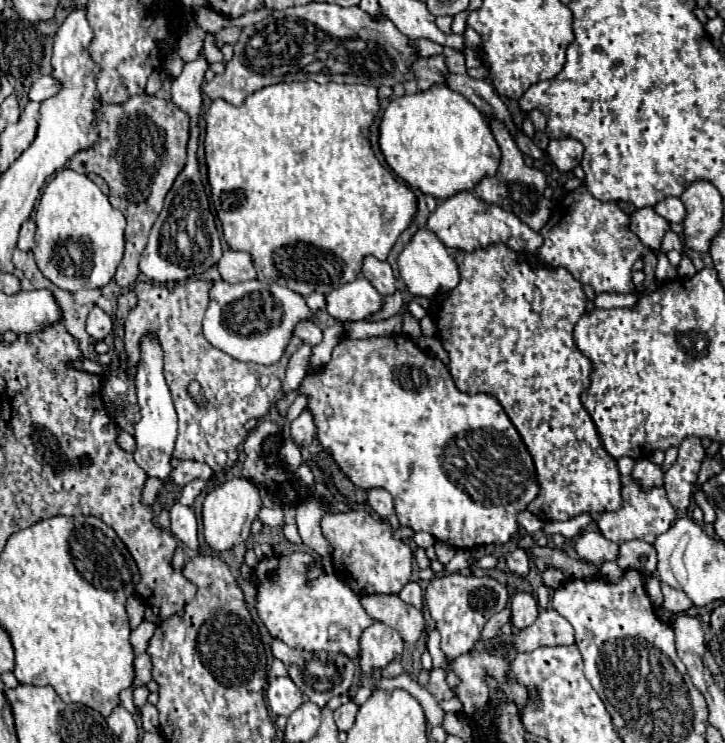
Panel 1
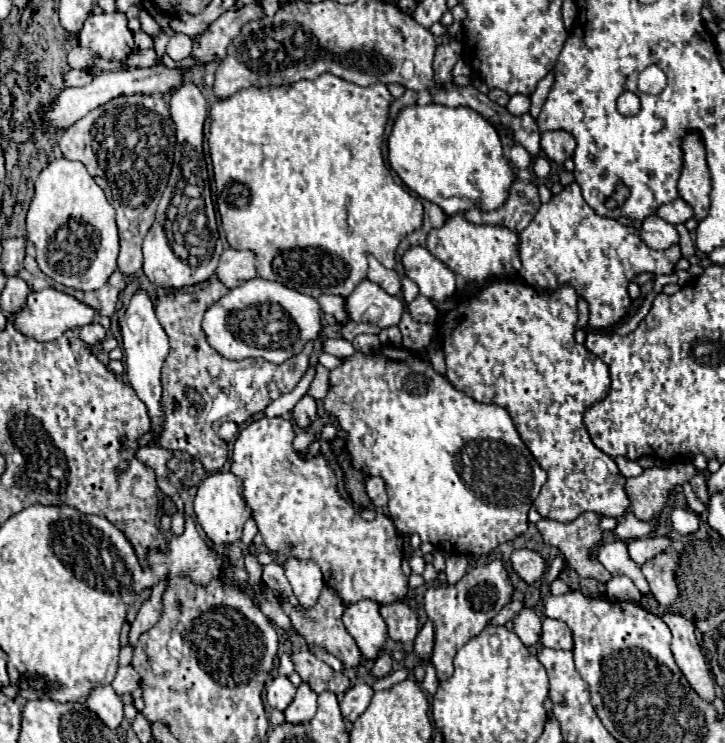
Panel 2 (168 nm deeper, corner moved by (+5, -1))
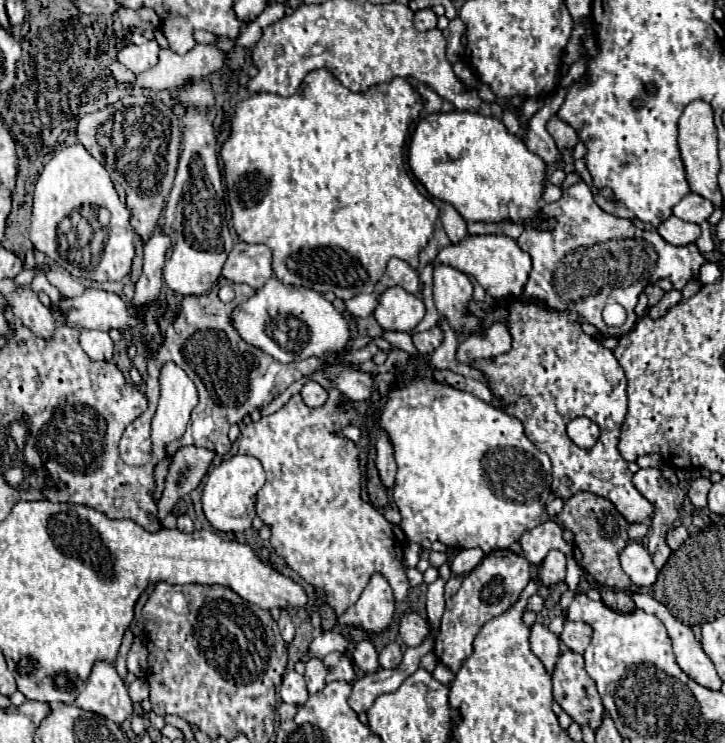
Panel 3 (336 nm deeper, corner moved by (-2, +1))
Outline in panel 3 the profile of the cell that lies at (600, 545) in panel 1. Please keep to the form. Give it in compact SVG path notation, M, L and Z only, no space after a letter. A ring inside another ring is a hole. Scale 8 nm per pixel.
M641 542L627 544L627 548L621 552L621 566L635 586L651 586L659 574L651 560L651 554Z

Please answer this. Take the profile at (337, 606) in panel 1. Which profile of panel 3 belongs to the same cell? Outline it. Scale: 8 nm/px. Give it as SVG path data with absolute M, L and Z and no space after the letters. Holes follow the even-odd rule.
M363 640L363 642L359 642L359 644L355 646L355 650L353 650L353 662L355 662L363 672L367 672L367 674L379 670L377 652L375 652L373 644L367 642L367 640Z

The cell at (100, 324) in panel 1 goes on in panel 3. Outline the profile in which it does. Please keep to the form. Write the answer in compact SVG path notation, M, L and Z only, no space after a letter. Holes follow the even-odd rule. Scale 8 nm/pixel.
M81 330L79 342L81 342L83 350L87 352L87 356L91 360L107 360L107 362L113 360L115 346L113 346L113 340L109 338L107 332L101 332L101 330Z

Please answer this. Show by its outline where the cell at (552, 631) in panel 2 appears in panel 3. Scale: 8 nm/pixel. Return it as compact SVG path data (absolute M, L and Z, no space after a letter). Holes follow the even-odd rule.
M567 622L565 630L559 636L573 652L583 654L585 648L591 642L591 626L587 626L585 622Z

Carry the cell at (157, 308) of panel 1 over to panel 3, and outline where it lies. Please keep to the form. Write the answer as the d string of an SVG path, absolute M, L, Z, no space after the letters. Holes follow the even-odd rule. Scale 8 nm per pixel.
M219 278L219 282L205 294L199 296L185 296L181 302L181 310L177 318L171 322L171 326L165 330L165 340L155 358L147 364L147 400L149 406L147 410L127 426L123 432L119 452L125 464L129 466L143 466L151 460L151 440L149 440L149 428L151 428L151 418L155 414L155 406L159 400L159 368L163 362L175 362L181 366L189 378L193 378L197 390L199 390L199 404L195 406L191 414L191 424L187 426L187 432L167 444L167 454L173 456L181 446L193 444L193 446L203 446L213 450L215 454L227 454L231 450L231 442L227 438L229 426L237 420L241 422L245 418L245 410L257 410L267 406L275 396L283 394L293 382L301 380L303 376L311 376L315 370L321 368L319 358L307 358L291 364L281 364L269 360L269 354L263 354L263 350L251 346L249 342L243 342L239 338L239 332L235 326L231 326L231 310L251 298L255 294L255 288L247 284L235 284L227 278ZM221 286L231 286L235 290L235 298L231 302L221 302L217 292ZM193 334L213 334L209 340L205 340L201 346L195 346L189 342Z

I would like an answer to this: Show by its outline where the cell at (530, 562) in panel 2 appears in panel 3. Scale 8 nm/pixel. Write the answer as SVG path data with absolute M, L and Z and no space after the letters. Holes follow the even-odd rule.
M551 550L547 554L547 558L543 560L543 564L541 564L539 580L545 586L555 586L555 584L559 584L559 582L565 580L565 570L567 570L565 554L559 552L559 550Z

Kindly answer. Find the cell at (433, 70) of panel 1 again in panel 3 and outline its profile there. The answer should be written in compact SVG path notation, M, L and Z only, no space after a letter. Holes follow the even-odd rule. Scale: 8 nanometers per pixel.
M559 88L555 90L553 96L547 98L545 106L529 120L529 124L525 126L525 144L531 152L539 154L547 164L553 164L557 160L561 160L561 150L557 148L555 140L551 138L551 134L547 132L545 124L549 122L549 118L561 108L565 100L565 90Z

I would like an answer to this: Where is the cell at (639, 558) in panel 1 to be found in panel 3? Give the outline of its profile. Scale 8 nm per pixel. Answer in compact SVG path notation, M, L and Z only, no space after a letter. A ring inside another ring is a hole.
M679 526L679 528L669 530L669 534L667 534L667 544L669 544L671 550L677 550L677 548L681 546L681 542L687 540L687 538L689 538L689 532L687 532L683 526Z

